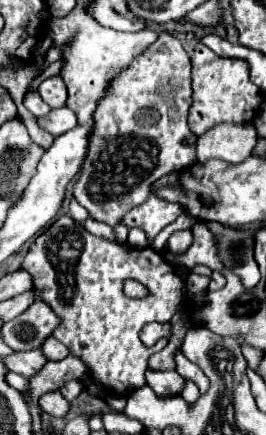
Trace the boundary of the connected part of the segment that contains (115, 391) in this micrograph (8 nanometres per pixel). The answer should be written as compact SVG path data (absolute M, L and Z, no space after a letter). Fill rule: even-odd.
M62 215L30 245L20 269L32 275L36 301L48 303L60 317L54 337L88 367L94 381L110 395L120 397L146 385L146 361L154 351L164 349L168 341L160 339L160 343L146 347L140 341L140 329L150 321L170 321L182 309L186 297L186 283L162 253L96 237L70 215ZM124 279L144 283L152 295L140 301L126 297L122 293Z

